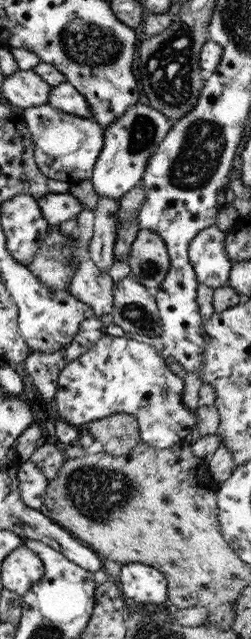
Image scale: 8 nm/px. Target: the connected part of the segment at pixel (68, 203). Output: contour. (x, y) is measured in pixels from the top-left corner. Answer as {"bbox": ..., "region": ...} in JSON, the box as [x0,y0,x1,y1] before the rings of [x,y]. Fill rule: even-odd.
{"bbox":[37,191,84,226],"region":[[[70,191],[66,193],[49,193],[37,200],[42,217],[50,226],[58,226],[68,219],[76,217],[84,204]]]}

